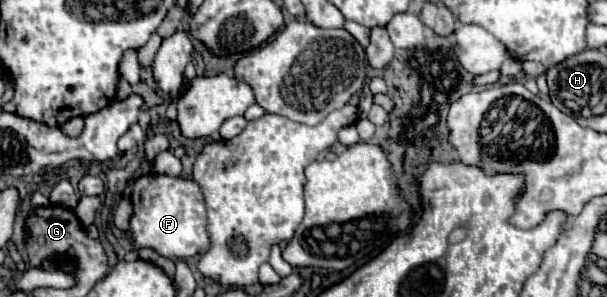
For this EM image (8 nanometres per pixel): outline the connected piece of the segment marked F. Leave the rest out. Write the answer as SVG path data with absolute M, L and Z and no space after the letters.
M142 175L134 181L130 195L134 213L126 239L134 249L154 249L166 259L188 259L210 247L206 233L206 207L200 187L194 181L174 179L168 175Z

